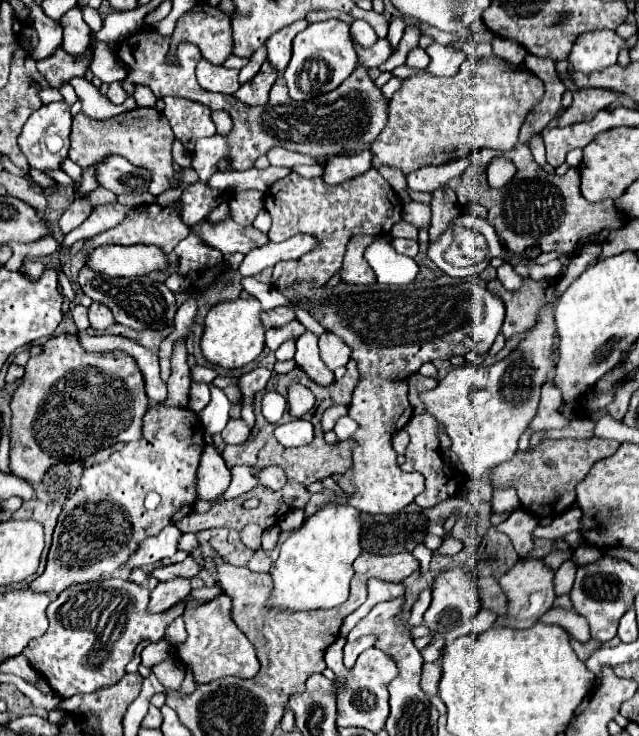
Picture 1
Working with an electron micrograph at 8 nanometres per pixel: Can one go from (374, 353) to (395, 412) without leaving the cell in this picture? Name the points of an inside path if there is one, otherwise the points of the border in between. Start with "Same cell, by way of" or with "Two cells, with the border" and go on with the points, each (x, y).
Same cell, by way of (383, 382)

